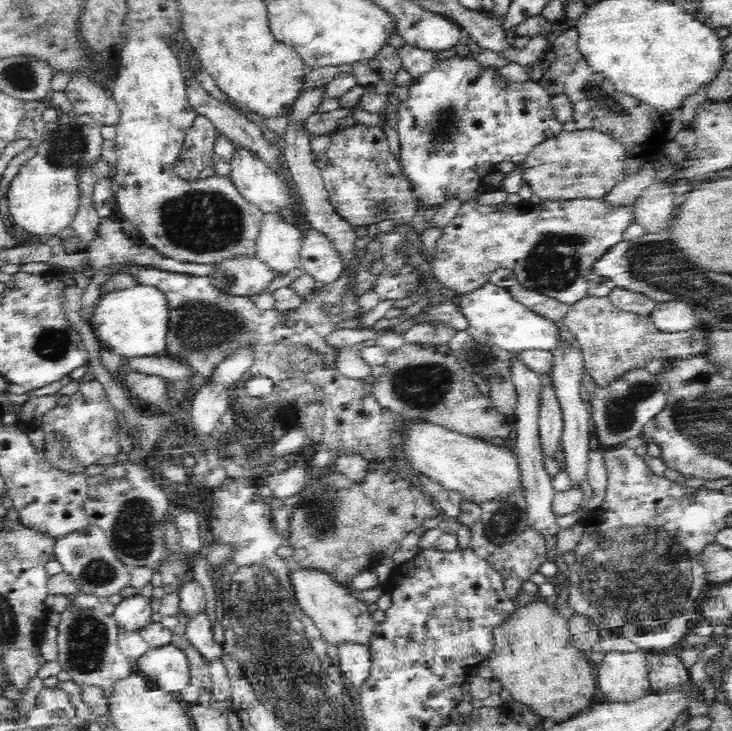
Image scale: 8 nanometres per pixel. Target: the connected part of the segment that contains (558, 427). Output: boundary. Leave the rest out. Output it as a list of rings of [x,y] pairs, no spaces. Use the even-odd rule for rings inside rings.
[[[550,372],[542,377],[542,406],[538,414],[541,453],[548,458],[554,458],[561,449],[560,440],[563,434],[563,416],[559,407]]]

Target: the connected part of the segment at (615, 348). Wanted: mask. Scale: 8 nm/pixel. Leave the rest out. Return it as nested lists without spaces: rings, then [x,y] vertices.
[[[588,295],[569,307],[568,313],[559,321],[561,328],[565,328],[579,343],[585,359],[584,372],[590,374],[597,386],[610,384],[625,372],[636,368],[645,368],[652,359],[668,361],[664,358],[680,358],[680,360],[686,360],[698,356],[698,354],[703,355],[706,350],[706,338],[708,338],[709,330],[705,327],[692,328],[688,332],[664,332],[654,325],[650,315],[640,316],[632,312],[623,312],[612,303],[609,297],[598,298]]]

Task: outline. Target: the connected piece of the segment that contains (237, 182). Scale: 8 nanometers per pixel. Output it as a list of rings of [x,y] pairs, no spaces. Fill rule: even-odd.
[[[235,145],[231,156],[232,160],[229,162],[232,168],[229,175],[230,181],[248,202],[255,204],[263,213],[280,213],[284,208],[287,208],[289,189],[259,156],[256,156],[250,149],[242,147],[242,145]]]

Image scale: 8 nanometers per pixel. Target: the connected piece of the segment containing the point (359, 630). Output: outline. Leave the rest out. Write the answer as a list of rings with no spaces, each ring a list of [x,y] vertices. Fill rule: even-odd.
[[[294,570],[291,576],[302,611],[314,621],[328,645],[360,644],[372,649],[377,622],[372,620],[368,601],[352,596],[349,587],[338,585],[332,577],[320,571]]]

